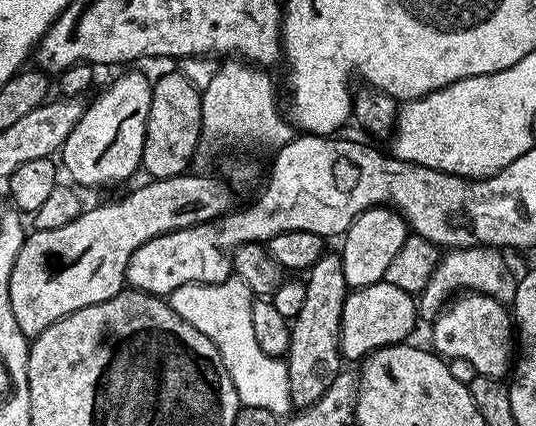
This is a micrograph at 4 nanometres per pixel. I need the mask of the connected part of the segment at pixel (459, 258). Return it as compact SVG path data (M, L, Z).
M462 247L446 250L437 260L437 267L431 273L431 281L427 281L427 285L419 293L420 318L426 321L436 319L446 304L458 293L489 295L492 299L498 299L500 303L512 304L517 292L517 279L509 272L509 267L501 255L504 254L495 247Z

